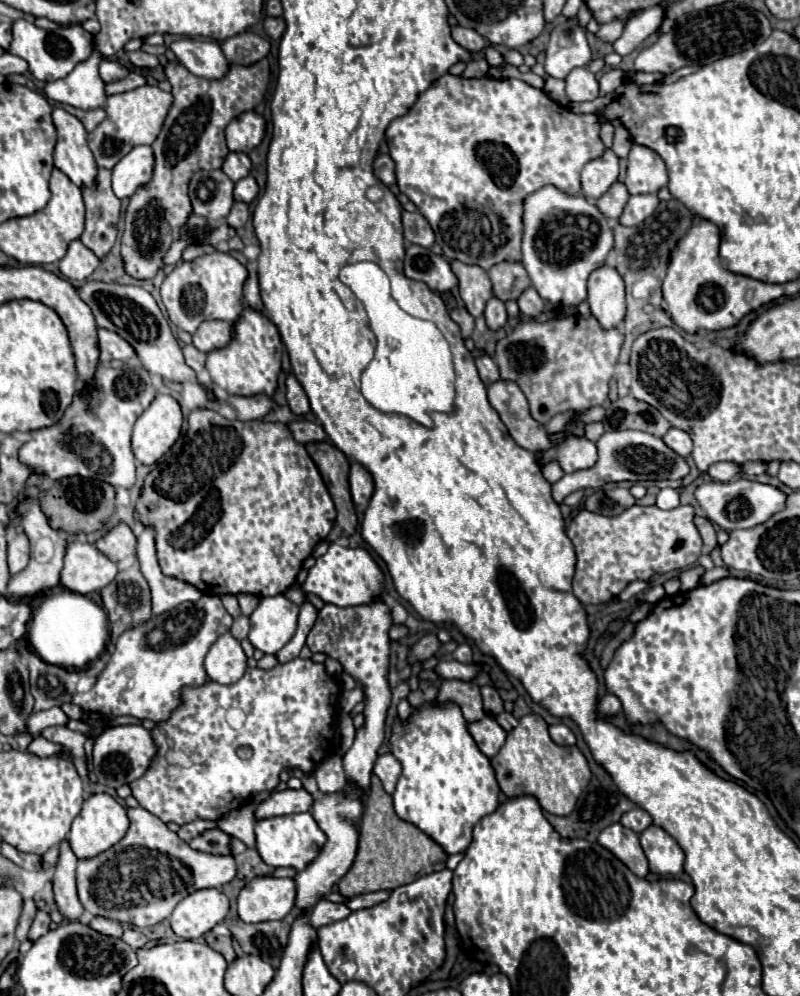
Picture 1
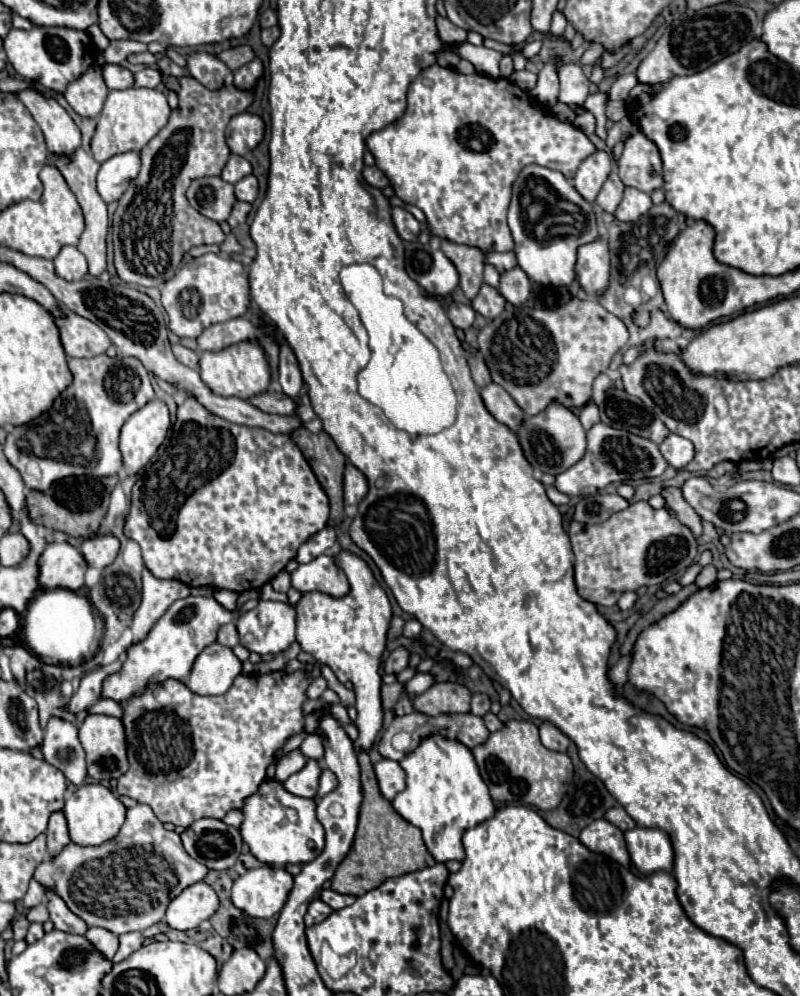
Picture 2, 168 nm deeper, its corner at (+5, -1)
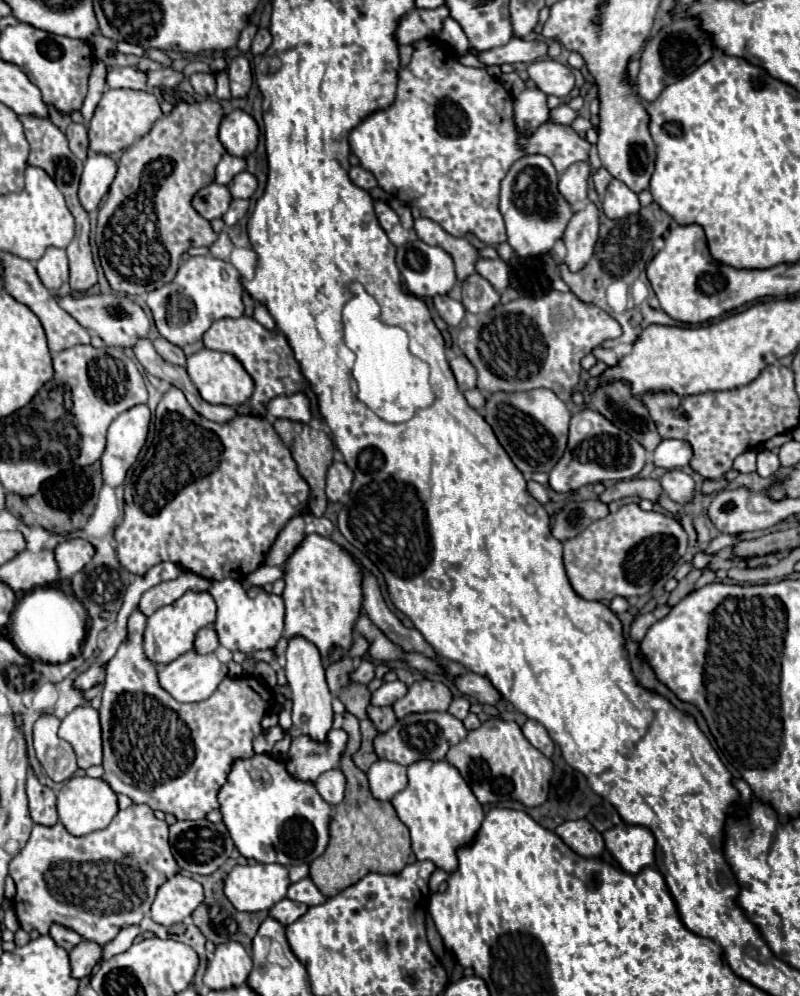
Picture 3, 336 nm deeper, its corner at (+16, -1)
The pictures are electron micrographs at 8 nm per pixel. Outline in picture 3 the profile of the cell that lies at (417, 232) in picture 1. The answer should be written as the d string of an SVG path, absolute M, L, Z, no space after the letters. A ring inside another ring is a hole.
M376 202L376 204L374 204L374 208L376 208L378 222L380 222L380 226L382 226L386 232L390 232L390 230L392 230L392 226L400 224L398 214L396 214L396 212L386 204L386 202Z

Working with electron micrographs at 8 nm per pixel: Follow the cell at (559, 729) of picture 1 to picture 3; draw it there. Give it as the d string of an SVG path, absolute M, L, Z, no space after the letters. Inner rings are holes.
M526 720L526 724L522 726L522 732L528 738L528 742L534 748L538 748L544 756L552 756L554 742L552 742L552 738L548 736L548 732L546 732L546 728L542 724L538 724L536 720Z

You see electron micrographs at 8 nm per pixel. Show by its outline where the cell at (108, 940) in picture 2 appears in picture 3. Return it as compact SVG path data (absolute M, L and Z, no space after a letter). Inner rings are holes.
M82 940L76 948L70 952L70 962L72 962L72 976L82 980L90 976L92 968L100 962L102 958L102 946L92 942L92 940Z

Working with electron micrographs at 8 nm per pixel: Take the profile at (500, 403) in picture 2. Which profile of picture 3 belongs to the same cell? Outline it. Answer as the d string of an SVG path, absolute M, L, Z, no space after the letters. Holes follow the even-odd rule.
M472 388L472 390L464 392L464 398L466 398L466 402L468 402L472 408L484 410L484 400L486 400L486 396L484 396L478 388Z

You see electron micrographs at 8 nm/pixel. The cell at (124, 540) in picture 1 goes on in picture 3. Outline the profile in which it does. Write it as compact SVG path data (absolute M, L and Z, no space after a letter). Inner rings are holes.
M74 538L74 540L66 540L60 542L54 550L58 566L60 566L60 576L68 578L76 572L80 572L96 554L96 548L82 538Z

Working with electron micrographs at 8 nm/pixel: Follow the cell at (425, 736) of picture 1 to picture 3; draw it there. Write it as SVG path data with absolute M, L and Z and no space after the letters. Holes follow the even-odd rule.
M420 760L408 766L408 786L392 798L392 806L398 818L408 826L412 836L412 850L418 860L430 860L446 872L454 872L458 866L456 850L468 844L482 820L484 810L468 788L466 780L448 764L448 760Z

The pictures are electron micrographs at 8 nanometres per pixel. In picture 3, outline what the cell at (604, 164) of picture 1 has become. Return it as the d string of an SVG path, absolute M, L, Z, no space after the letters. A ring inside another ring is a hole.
M576 162L572 164L562 176L560 176L560 182L558 182L558 190L560 194L570 202L578 202L578 200L584 200L586 194L588 194L588 178L592 174L592 168L588 162Z

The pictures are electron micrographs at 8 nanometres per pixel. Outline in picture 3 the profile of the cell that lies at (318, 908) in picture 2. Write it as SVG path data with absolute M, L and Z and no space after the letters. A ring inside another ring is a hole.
M284 898L284 900L280 900L278 904L272 906L270 916L276 918L278 922L282 922L284 926L288 926L288 924L296 922L300 916L304 916L304 912L308 912L308 906L306 904L296 904L294 900Z

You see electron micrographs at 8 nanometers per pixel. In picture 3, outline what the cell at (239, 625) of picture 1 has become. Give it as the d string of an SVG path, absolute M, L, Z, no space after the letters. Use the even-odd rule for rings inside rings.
M212 626L200 628L200 632L196 634L194 650L196 650L198 654L208 654L208 652L214 652L218 646L220 646L220 640L218 640L218 636L216 636L216 630L214 630Z

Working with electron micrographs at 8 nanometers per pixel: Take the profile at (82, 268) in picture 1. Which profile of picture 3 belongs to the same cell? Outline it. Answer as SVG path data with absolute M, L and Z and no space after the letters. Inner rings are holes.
M48 248L46 254L36 264L42 284L56 292L62 284L68 282L68 256L62 248Z

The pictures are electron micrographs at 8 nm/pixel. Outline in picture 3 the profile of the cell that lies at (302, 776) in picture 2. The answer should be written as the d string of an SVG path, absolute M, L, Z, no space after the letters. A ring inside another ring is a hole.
M332 730L324 744L314 742L308 736L294 738L286 762L288 774L300 782L314 782L322 772L338 766L346 738L344 730Z

